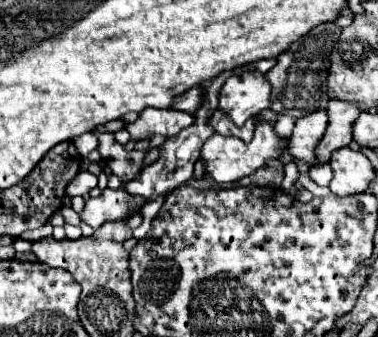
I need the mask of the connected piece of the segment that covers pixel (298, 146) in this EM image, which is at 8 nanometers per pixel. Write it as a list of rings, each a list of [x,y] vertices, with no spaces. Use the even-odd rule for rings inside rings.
[[[326,109],[300,117],[290,135],[290,153],[298,159],[304,159],[308,165],[312,165],[314,149],[326,131],[326,123],[328,123]]]

